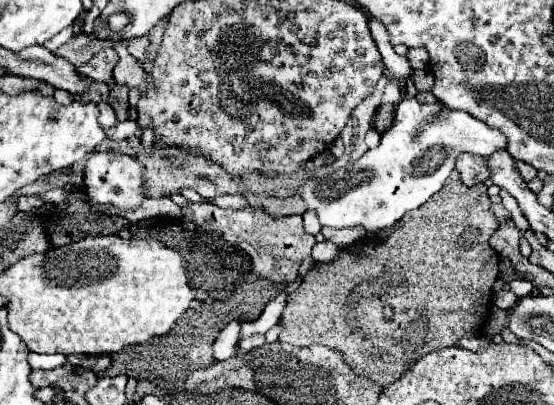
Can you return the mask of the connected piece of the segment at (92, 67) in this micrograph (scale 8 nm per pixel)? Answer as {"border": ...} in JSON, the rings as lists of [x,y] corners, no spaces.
{"border":[[[103,48],[87,64],[83,64],[79,68],[79,74],[87,76],[87,78],[91,78],[95,82],[109,84],[111,82],[111,72],[113,72],[117,62],[119,62],[117,52],[113,48]]]}

